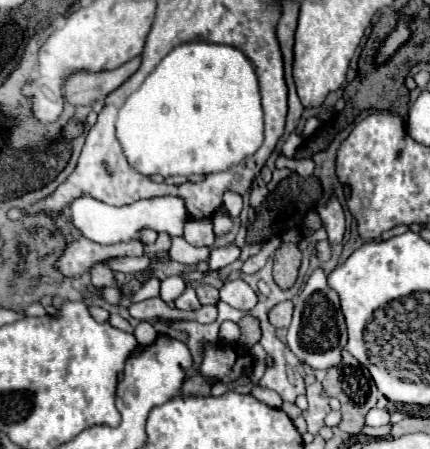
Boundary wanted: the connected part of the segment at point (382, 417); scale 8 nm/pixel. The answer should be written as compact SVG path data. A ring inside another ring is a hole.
M372 408L370 414L366 416L368 426L384 426L388 422L390 422L390 414L386 410L380 410L380 408Z

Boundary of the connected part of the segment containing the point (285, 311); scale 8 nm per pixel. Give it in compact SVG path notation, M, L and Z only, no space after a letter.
M286 300L286 302L280 302L276 304L270 312L268 312L268 322L276 328L288 328L290 326L290 318L292 318L292 302Z

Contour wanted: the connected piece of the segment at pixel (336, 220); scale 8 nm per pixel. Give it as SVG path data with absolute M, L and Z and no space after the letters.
M330 196L328 202L318 208L318 212L320 212L320 218L322 218L322 226L328 232L330 244L338 244L344 236L344 230L346 230L344 228L344 210L342 210L338 198Z

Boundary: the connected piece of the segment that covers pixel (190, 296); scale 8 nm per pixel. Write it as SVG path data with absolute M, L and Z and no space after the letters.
M186 288L184 293L174 302L181 310L195 311L201 308L196 292L193 288Z

